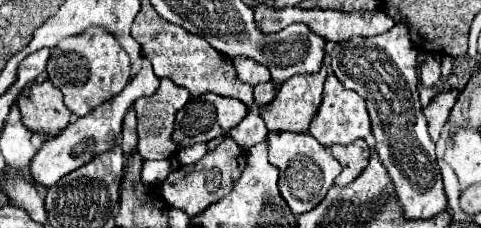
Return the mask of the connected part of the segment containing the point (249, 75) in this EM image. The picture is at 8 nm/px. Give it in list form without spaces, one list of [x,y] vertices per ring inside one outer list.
[[[229,57],[229,61],[233,63],[233,67],[237,71],[237,77],[243,83],[249,83],[249,85],[254,87],[271,79],[268,68],[257,63],[255,59],[249,59],[249,57]]]

